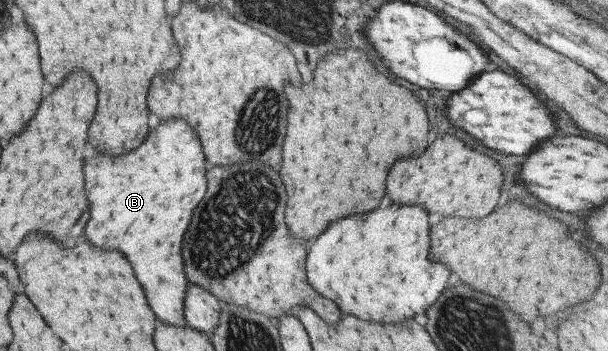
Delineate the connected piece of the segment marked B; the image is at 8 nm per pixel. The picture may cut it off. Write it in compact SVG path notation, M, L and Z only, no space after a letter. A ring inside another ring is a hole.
M183 120L157 126L149 138L127 156L93 156L83 166L89 222L85 238L103 250L117 250L133 268L147 304L157 320L184 326L185 276L181 262L181 236L191 212L205 194L205 164L201 144Z

